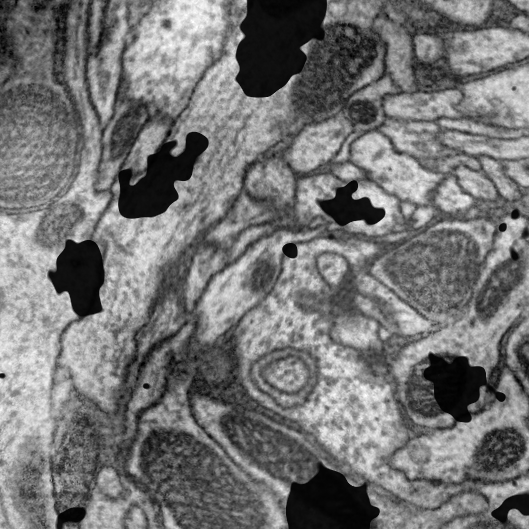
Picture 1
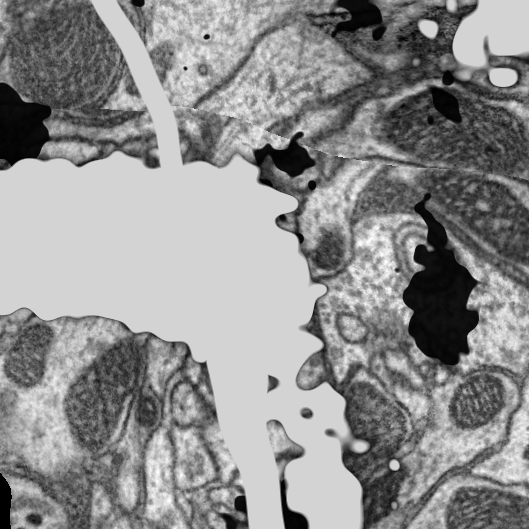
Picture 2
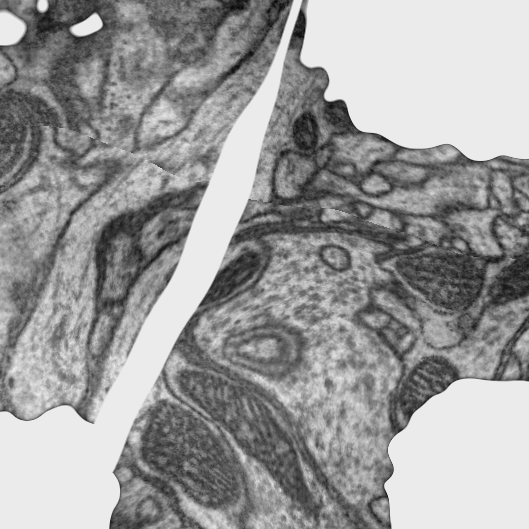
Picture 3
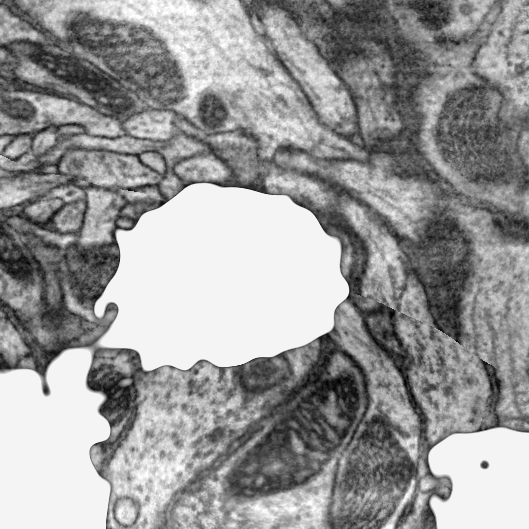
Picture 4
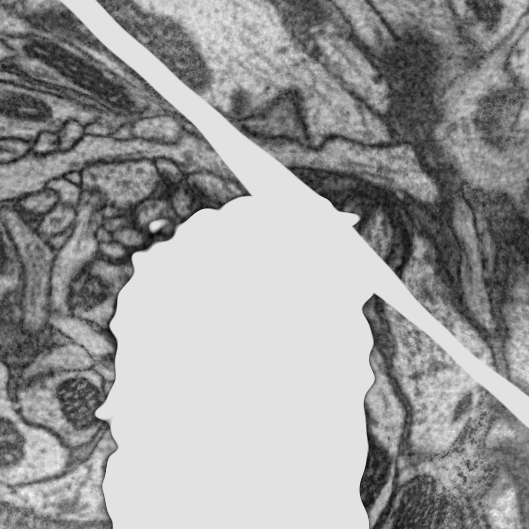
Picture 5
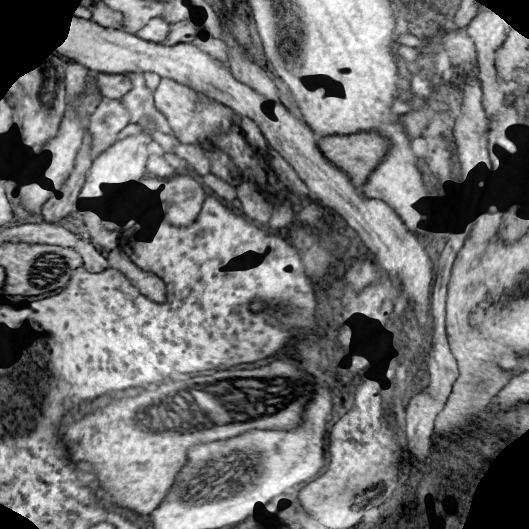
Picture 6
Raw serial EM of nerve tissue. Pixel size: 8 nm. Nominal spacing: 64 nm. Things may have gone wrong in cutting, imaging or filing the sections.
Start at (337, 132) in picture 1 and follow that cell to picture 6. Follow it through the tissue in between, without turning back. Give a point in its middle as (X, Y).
(243, 68)

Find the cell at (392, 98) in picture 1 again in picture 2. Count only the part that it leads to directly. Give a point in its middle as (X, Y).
(161, 507)

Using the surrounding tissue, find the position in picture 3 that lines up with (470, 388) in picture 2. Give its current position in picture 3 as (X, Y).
(414, 380)

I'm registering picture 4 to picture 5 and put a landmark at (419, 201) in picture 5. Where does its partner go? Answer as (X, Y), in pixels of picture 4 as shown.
(384, 210)

